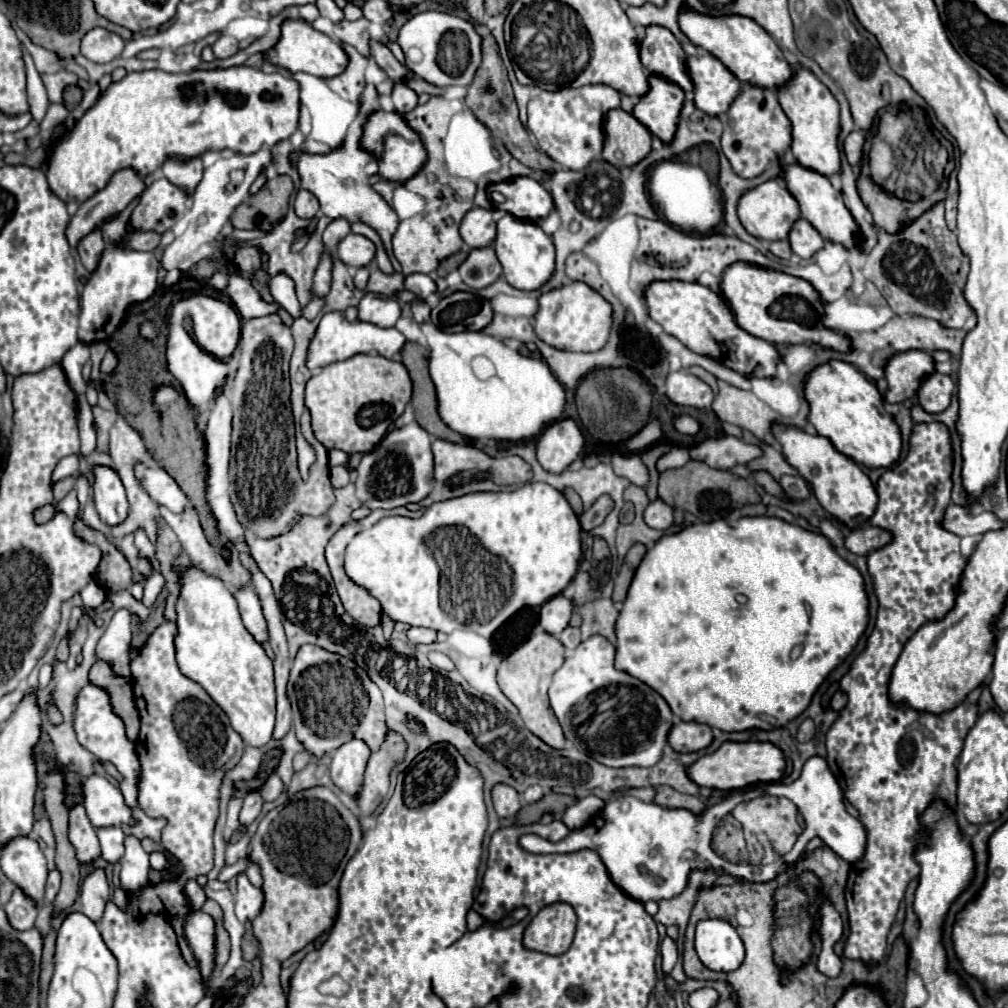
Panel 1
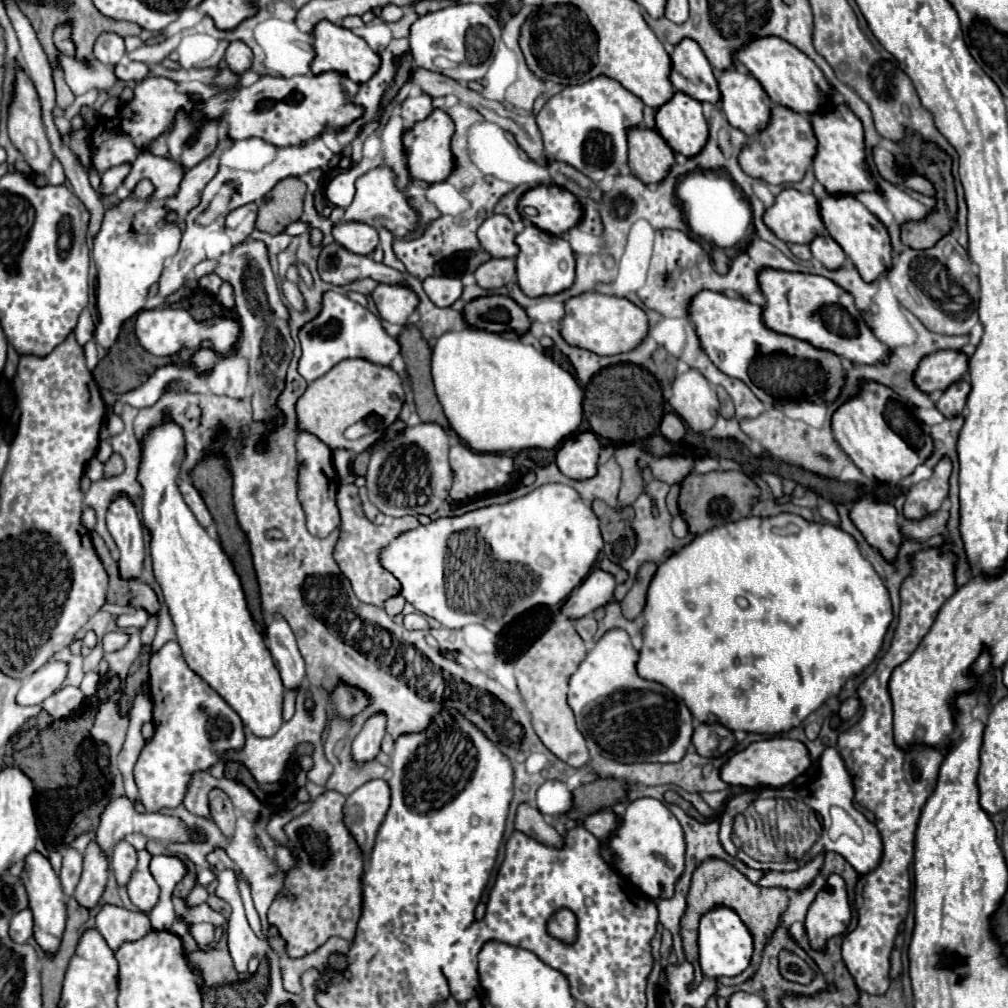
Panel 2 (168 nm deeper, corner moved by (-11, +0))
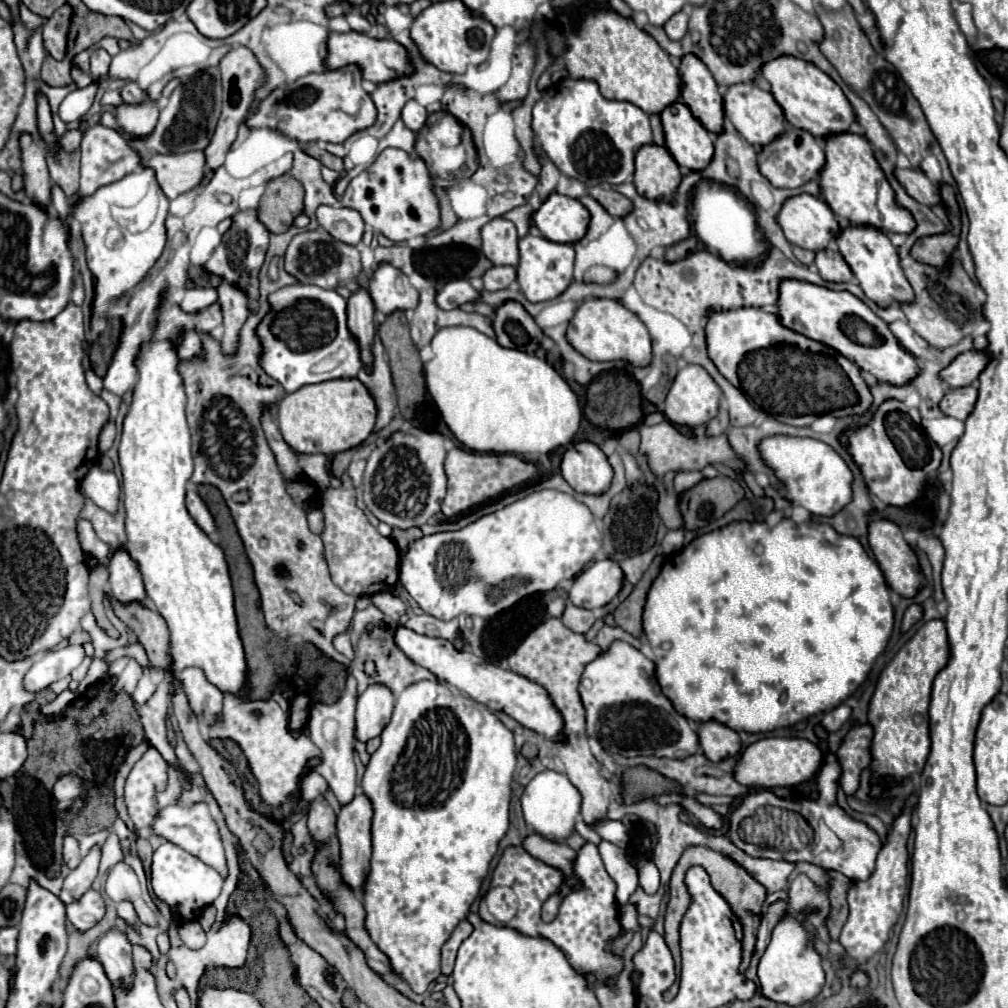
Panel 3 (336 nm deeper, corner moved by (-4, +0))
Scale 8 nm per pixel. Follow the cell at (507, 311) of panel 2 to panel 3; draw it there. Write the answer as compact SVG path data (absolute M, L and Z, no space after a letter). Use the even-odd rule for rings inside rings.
M506 301L494 309L492 327L502 347L520 349L526 353L532 353L540 347L540 327L534 323L532 315L528 315L526 309L516 301Z

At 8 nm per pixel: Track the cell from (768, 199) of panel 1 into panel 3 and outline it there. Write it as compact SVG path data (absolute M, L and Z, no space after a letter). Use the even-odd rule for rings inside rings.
M808 193L788 197L776 215L776 221L792 245L810 251L826 249L840 231L828 203Z

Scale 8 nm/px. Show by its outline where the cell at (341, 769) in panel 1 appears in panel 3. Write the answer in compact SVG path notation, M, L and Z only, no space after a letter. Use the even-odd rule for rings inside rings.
M370 685L356 705L356 739L366 743L378 737L392 715L392 693L384 685Z

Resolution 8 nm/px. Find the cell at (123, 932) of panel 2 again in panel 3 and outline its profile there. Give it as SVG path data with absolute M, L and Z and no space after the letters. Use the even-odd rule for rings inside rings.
M110 929L100 937L96 951L98 951L98 959L100 959L108 979L112 981L112 985L114 987L118 987L122 983L130 985L132 973L134 973L130 939L122 931Z

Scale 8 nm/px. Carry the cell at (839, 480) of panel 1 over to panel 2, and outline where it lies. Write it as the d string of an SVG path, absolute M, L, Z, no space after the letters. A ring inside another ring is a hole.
M863 495L861 501L853 505L851 519L867 543L875 547L885 561L897 561L903 533L897 523L897 509L891 503L877 503L869 495Z

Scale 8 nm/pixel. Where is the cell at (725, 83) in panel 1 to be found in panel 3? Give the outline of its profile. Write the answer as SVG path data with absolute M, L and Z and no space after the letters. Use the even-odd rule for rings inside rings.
M750 81L728 87L724 95L724 115L732 121L736 131L752 145L768 145L774 137L778 137L784 131L784 125L786 125L784 113L780 105L774 101L772 93L762 91Z

